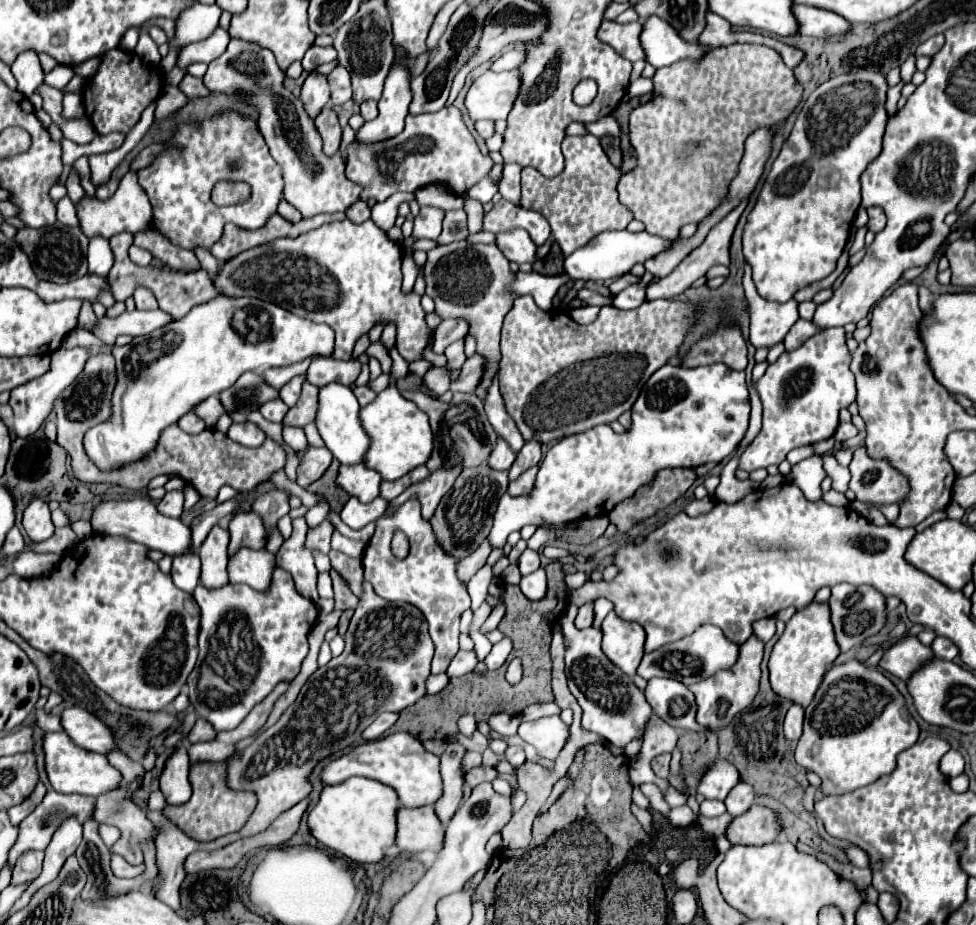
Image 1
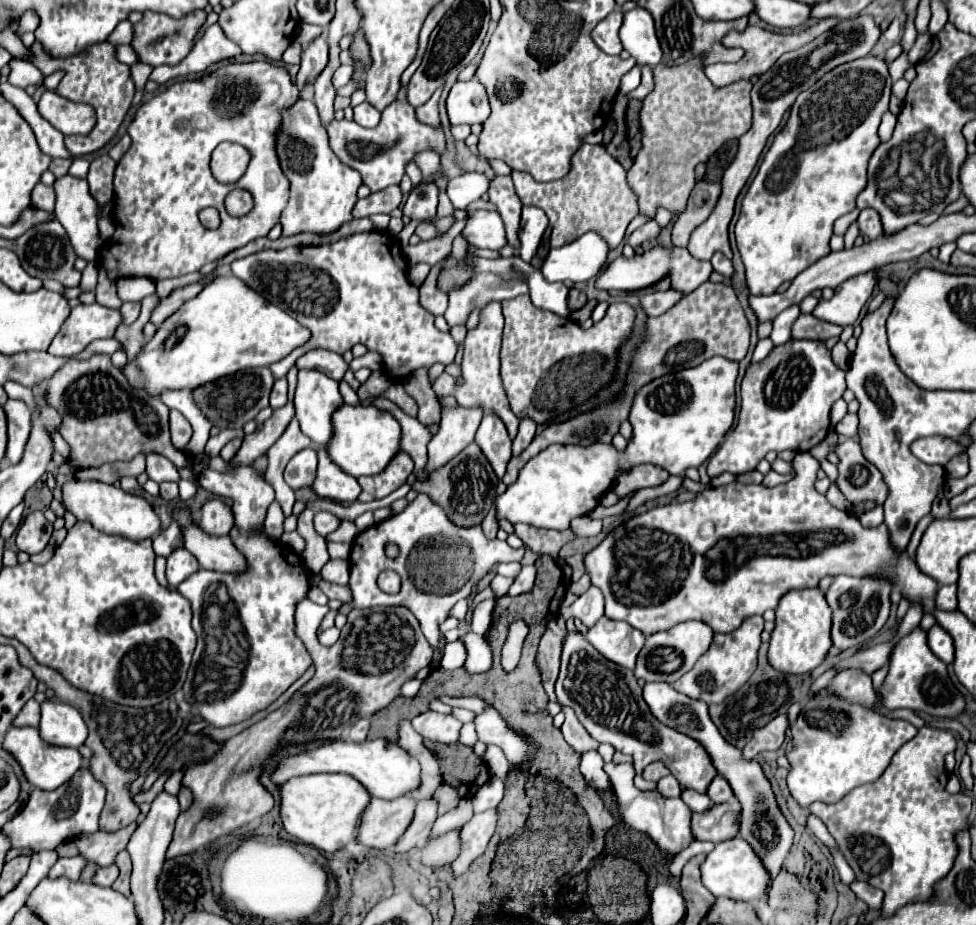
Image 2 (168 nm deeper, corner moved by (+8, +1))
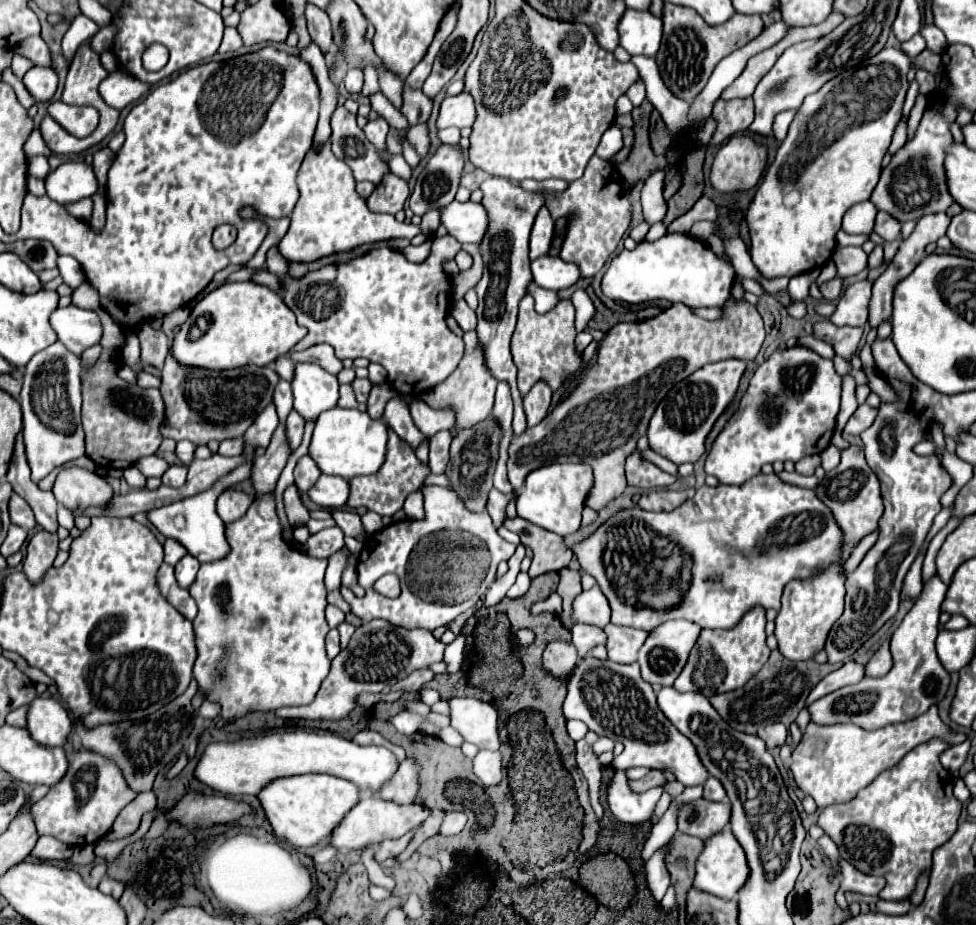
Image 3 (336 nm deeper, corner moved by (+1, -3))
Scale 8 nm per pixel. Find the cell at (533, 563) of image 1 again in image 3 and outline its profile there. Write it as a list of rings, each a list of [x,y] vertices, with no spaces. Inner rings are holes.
[[[437,485],[423,487],[421,491],[425,495],[423,519],[403,519],[365,537],[357,575],[367,595],[361,599],[345,595],[347,589],[341,587],[341,595],[351,605],[351,613],[363,621],[381,617],[401,627],[435,631],[465,609],[471,609],[495,581],[497,565],[509,561],[515,553],[515,545],[499,537],[489,515],[465,511],[455,491]],[[385,573],[395,573],[401,579],[401,595],[397,599],[383,597],[373,589],[375,581]]]

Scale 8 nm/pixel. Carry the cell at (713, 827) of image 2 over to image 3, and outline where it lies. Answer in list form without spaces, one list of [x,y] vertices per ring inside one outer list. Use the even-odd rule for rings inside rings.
[[[707,799],[693,801],[679,809],[679,831],[699,839],[709,839],[723,831],[731,821],[731,803],[713,803]]]

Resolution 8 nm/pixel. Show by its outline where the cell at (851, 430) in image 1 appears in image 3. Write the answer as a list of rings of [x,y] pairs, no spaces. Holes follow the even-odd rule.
[[[867,403],[859,405],[857,411],[851,415],[851,419],[845,425],[845,433],[849,435],[861,435],[861,431],[865,431],[867,427],[871,427],[873,419],[877,417],[877,409],[871,409]]]

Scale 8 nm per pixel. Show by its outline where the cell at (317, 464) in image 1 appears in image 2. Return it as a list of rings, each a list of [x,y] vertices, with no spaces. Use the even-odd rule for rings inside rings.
[[[302,449],[300,453],[296,453],[286,471],[284,471],[284,481],[292,487],[292,489],[300,489],[300,487],[310,487],[314,483],[314,475],[316,475],[316,451],[314,449]]]

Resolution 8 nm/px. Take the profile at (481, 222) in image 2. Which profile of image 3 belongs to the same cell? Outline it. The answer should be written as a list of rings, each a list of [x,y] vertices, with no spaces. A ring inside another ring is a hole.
[[[453,201],[441,211],[441,221],[459,243],[481,245],[489,229],[489,213],[481,203]]]

